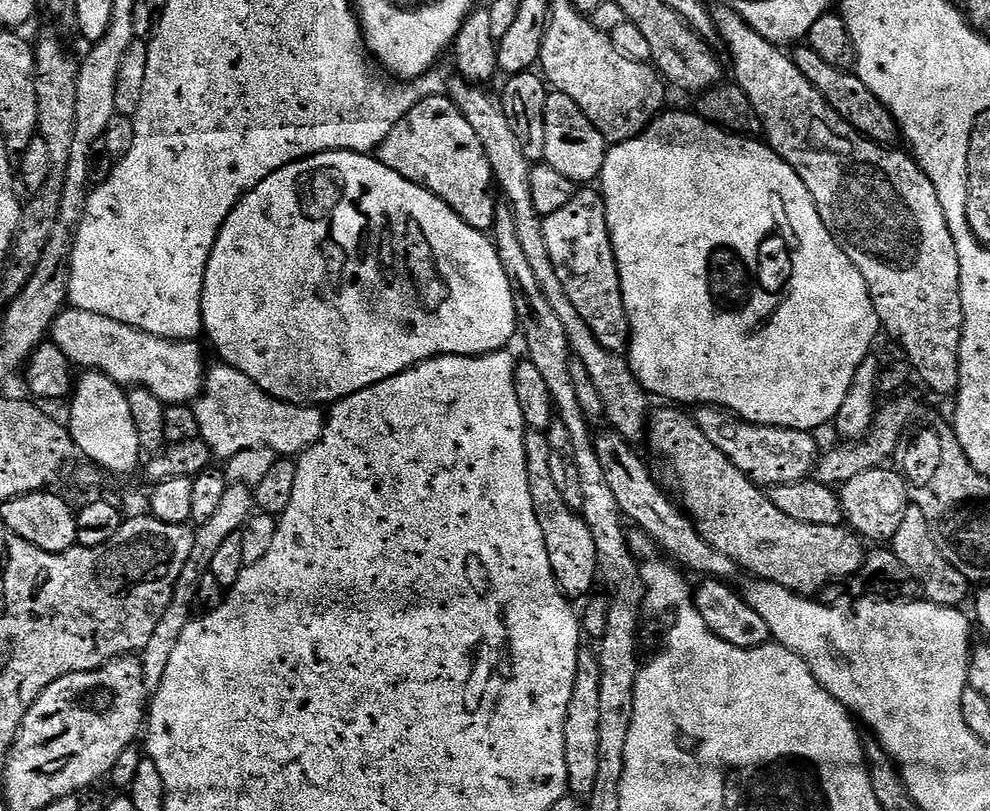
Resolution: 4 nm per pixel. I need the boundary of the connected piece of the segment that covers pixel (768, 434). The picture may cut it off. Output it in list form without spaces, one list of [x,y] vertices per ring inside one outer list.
[[[716,405],[699,407],[695,411],[694,419],[706,438],[709,438],[738,470],[742,470],[755,484],[761,486],[809,479],[813,475],[816,461],[822,455],[822,448],[816,445],[812,432],[749,424],[748,421],[741,421],[735,413]]]

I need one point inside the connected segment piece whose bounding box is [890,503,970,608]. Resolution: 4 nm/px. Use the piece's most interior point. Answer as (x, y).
(943, 584)

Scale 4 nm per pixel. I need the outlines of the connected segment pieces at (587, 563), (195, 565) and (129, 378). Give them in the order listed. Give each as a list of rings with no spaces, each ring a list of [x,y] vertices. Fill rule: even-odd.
[[[525,431],[526,442],[526,474],[530,482],[530,499],[534,502],[534,514],[538,514],[538,526],[542,526],[542,538],[546,542],[546,554],[550,557],[550,566],[554,570],[554,578],[560,583],[561,589],[588,588],[597,579],[598,550],[594,550],[594,538],[590,535],[590,526],[586,526],[584,517],[579,511],[572,509],[562,498],[561,491],[557,489],[554,475],[550,474],[551,444],[543,432]]]
[[[229,483],[226,495],[222,497],[222,502],[218,505],[218,511],[210,517],[210,522],[201,524],[195,529],[194,550],[190,550],[190,558],[186,558],[186,566],[182,566],[182,574],[178,574],[178,582],[174,586],[170,606],[166,606],[166,614],[162,614],[158,627],[154,629],[154,638],[150,638],[150,642],[145,646],[142,653],[144,677],[149,689],[156,689],[162,682],[162,674],[166,674],[166,666],[170,662],[170,657],[174,654],[174,646],[178,646],[178,638],[182,638],[182,630],[186,630],[186,626],[194,618],[198,582],[202,582],[204,575],[211,569],[214,554],[218,554],[222,542],[226,542],[226,538],[230,538],[230,534],[240,531],[253,515],[253,489],[247,484]]]
[[[68,306],[64,311],[57,316],[56,320],[52,324],[52,330],[50,333],[51,343],[58,346],[58,350],[62,350],[66,354],[66,358],[70,358],[70,362],[73,366],[80,366],[85,364],[85,369],[93,372],[101,372],[103,376],[109,376],[110,379],[118,385],[127,386],[129,389],[133,388],[149,388],[150,391],[156,395],[163,404],[166,406],[169,404],[188,404],[195,401],[196,397],[204,391],[204,378],[206,375],[206,363],[204,364],[204,352],[199,348],[199,343],[196,340],[167,340],[166,338],[158,338],[154,334],[146,334],[142,330],[138,330],[134,326],[126,326],[122,322],[114,322],[114,318],[106,318],[102,314],[90,314],[86,310],[78,310],[77,308]]]

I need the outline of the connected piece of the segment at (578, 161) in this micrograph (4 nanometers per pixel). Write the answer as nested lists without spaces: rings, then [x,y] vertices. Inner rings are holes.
[[[552,90],[546,98],[546,154],[543,163],[553,167],[576,186],[588,186],[599,181],[610,144],[597,130],[594,122],[582,114],[578,102],[566,94]]]

